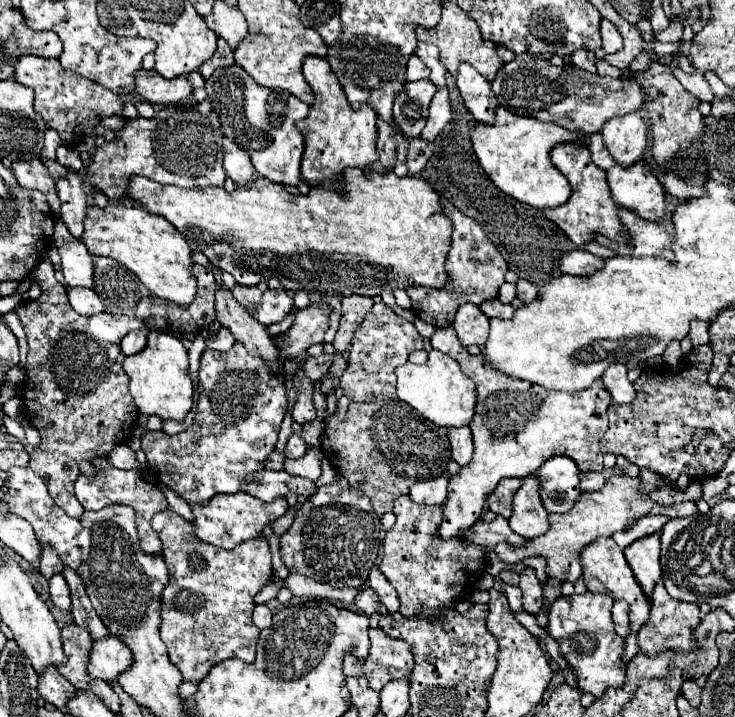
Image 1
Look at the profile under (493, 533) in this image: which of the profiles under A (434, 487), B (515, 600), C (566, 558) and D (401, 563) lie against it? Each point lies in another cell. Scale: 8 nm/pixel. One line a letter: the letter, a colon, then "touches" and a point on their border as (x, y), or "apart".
A: apart
B: apart
C: touches (509, 543)
D: touches (474, 544)

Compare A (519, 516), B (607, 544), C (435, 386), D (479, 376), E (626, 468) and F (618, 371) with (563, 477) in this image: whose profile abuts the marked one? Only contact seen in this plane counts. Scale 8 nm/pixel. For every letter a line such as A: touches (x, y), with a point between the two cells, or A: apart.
A: touches (539, 494)
B: apart
C: apart
D: touches (563, 455)
E: apart
F: apart

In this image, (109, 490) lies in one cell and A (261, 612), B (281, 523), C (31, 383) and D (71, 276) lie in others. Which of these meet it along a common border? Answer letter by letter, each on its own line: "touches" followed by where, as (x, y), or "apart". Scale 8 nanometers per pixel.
A: apart
B: apart
C: touches (75, 494)
D: apart

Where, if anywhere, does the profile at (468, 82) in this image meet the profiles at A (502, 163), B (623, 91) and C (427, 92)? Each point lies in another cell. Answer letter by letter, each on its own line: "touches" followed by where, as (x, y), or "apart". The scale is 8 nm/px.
A: touches (494, 118)
B: touches (494, 94)
C: apart

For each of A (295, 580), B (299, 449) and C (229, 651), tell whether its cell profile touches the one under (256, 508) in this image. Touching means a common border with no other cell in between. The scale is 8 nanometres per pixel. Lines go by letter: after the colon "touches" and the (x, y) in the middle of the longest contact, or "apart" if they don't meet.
A: apart
B: apart
C: touches (217, 546)

